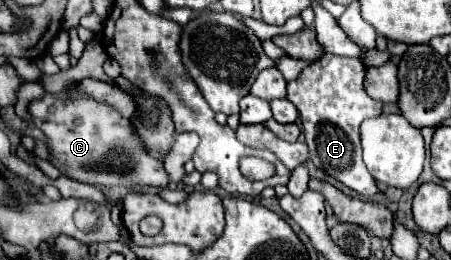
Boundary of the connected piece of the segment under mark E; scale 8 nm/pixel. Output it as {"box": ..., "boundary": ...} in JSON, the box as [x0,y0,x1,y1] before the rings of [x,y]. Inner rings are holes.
{"box":[286,54,382,198],"boundary":[[[324,54],[320,60],[304,68],[296,80],[288,82],[286,98],[294,102],[300,112],[306,144],[310,148],[310,160],[328,176],[356,190],[360,196],[374,198],[378,194],[378,188],[362,162],[360,124],[364,118],[380,116],[382,102],[366,94],[364,76],[366,66],[358,58]]]}

